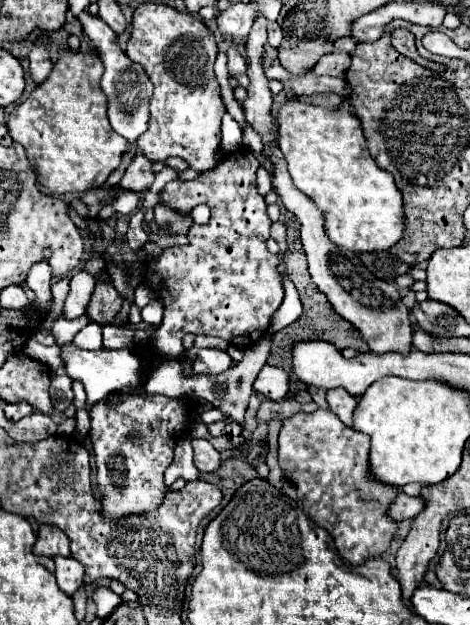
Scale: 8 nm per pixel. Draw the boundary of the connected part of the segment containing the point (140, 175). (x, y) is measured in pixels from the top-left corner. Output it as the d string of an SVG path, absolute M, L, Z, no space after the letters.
M138 153L134 157L132 165L126 169L126 173L124 173L122 181L120 181L120 187L130 189L126 185L140 185L140 189L148 189L152 185L152 181L154 181L154 173L150 171L150 167L152 167L152 163L142 153Z

